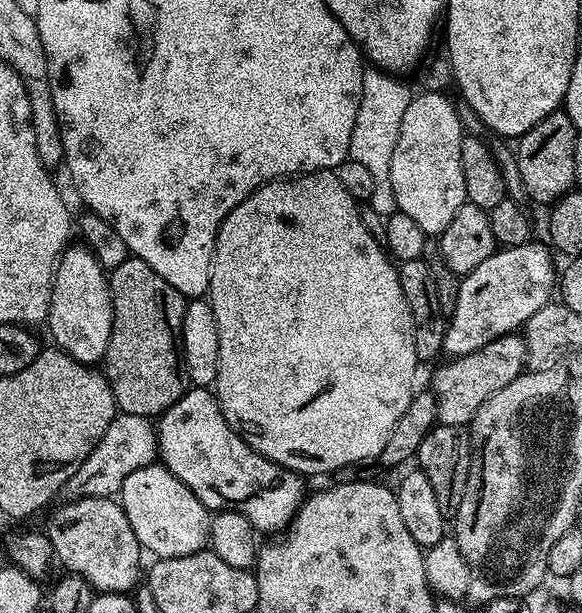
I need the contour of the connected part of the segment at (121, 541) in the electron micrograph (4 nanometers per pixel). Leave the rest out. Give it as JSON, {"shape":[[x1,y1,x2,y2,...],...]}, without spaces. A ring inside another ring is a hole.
{"shape":[[113,497,69,501,48,527,55,559,103,594,126,594,144,574,144,549,121,505]]}

